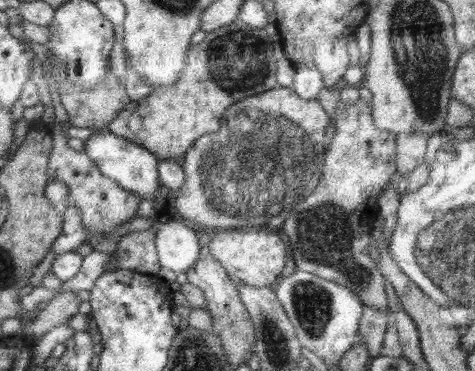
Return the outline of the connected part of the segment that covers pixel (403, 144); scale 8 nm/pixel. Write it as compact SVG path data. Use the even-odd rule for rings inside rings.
M399 134L396 136L396 170L410 173L426 160L429 136L425 134Z

